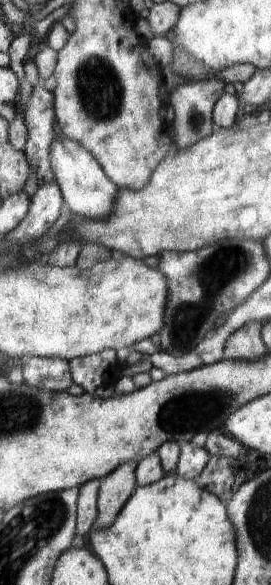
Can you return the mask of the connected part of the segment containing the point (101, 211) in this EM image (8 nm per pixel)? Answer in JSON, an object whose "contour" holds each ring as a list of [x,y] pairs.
{"contour":[[[67,137],[54,138],[53,146],[50,146],[50,162],[56,176],[55,183],[73,216],[102,220],[114,213],[119,189],[105,174],[97,159],[80,142]]]}

